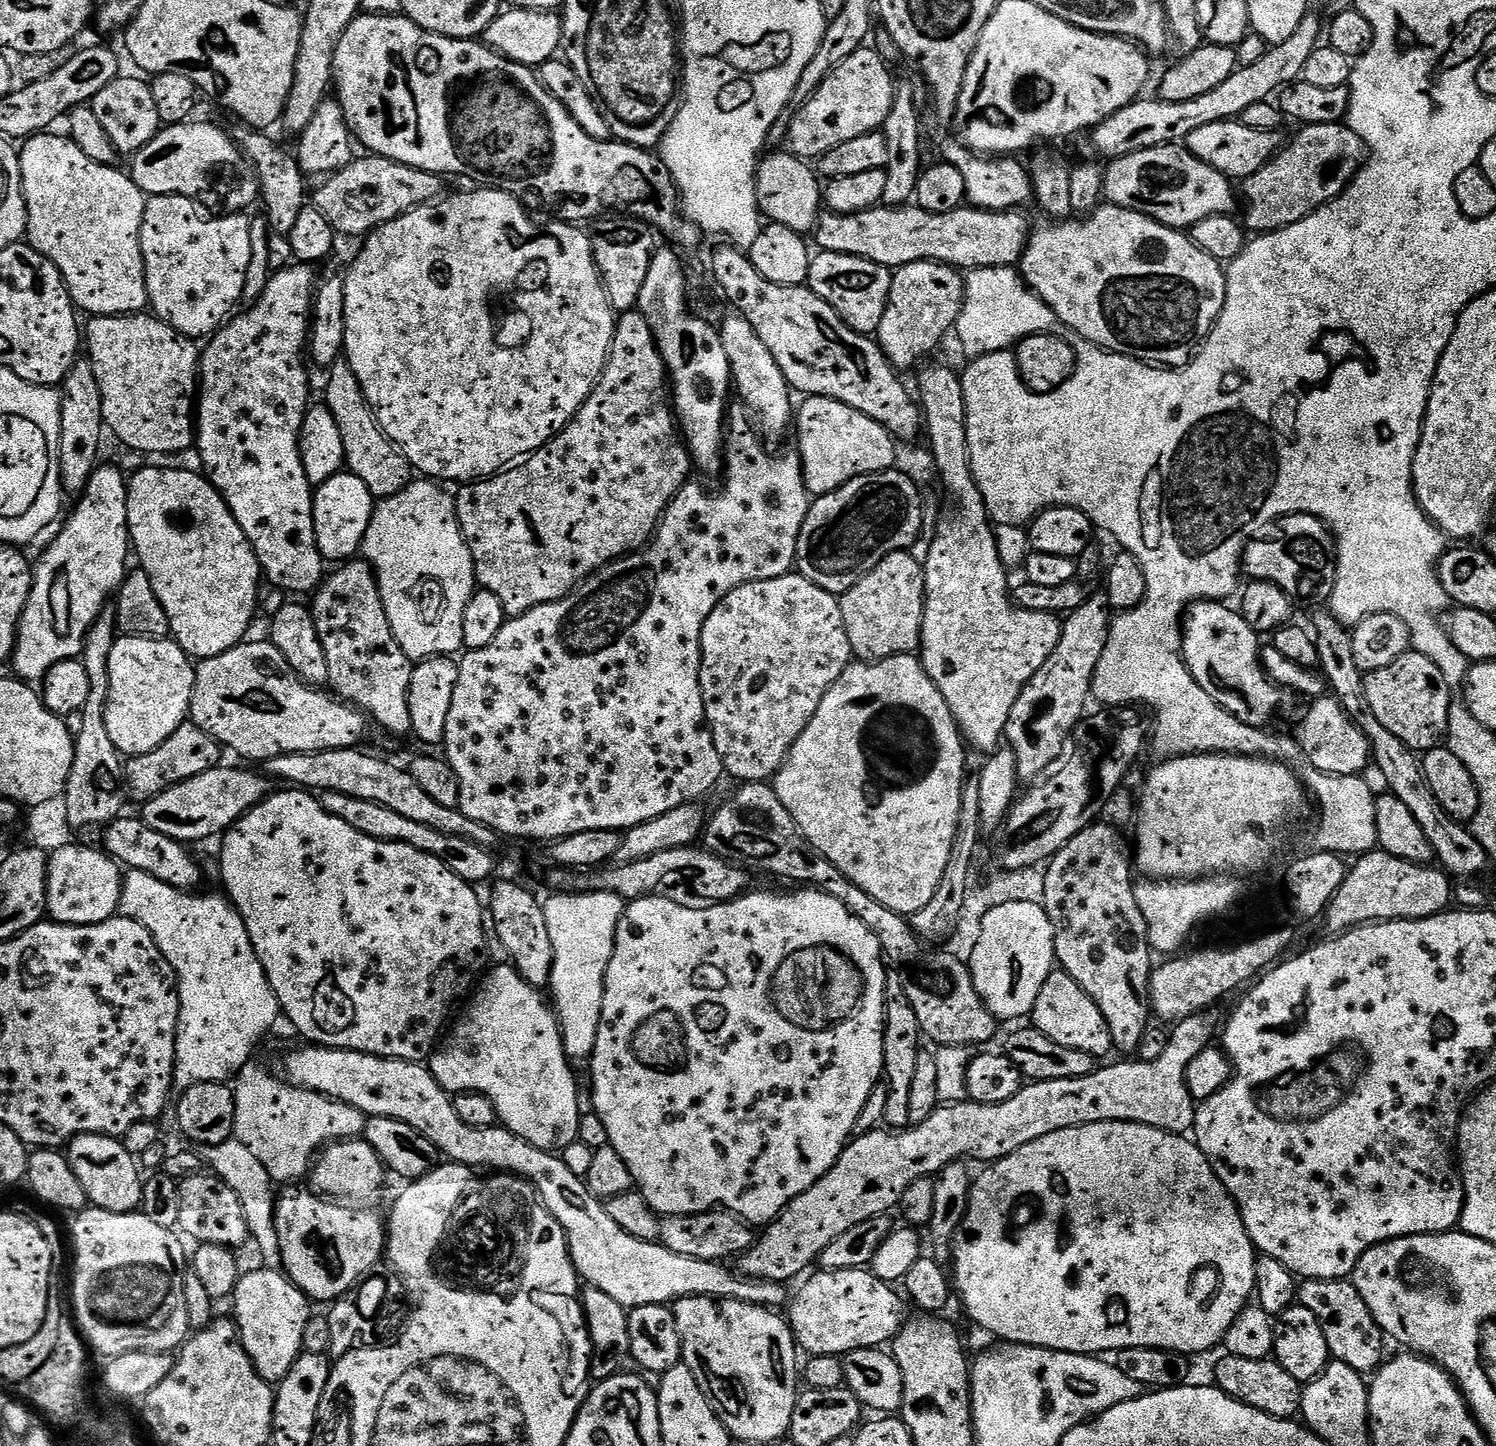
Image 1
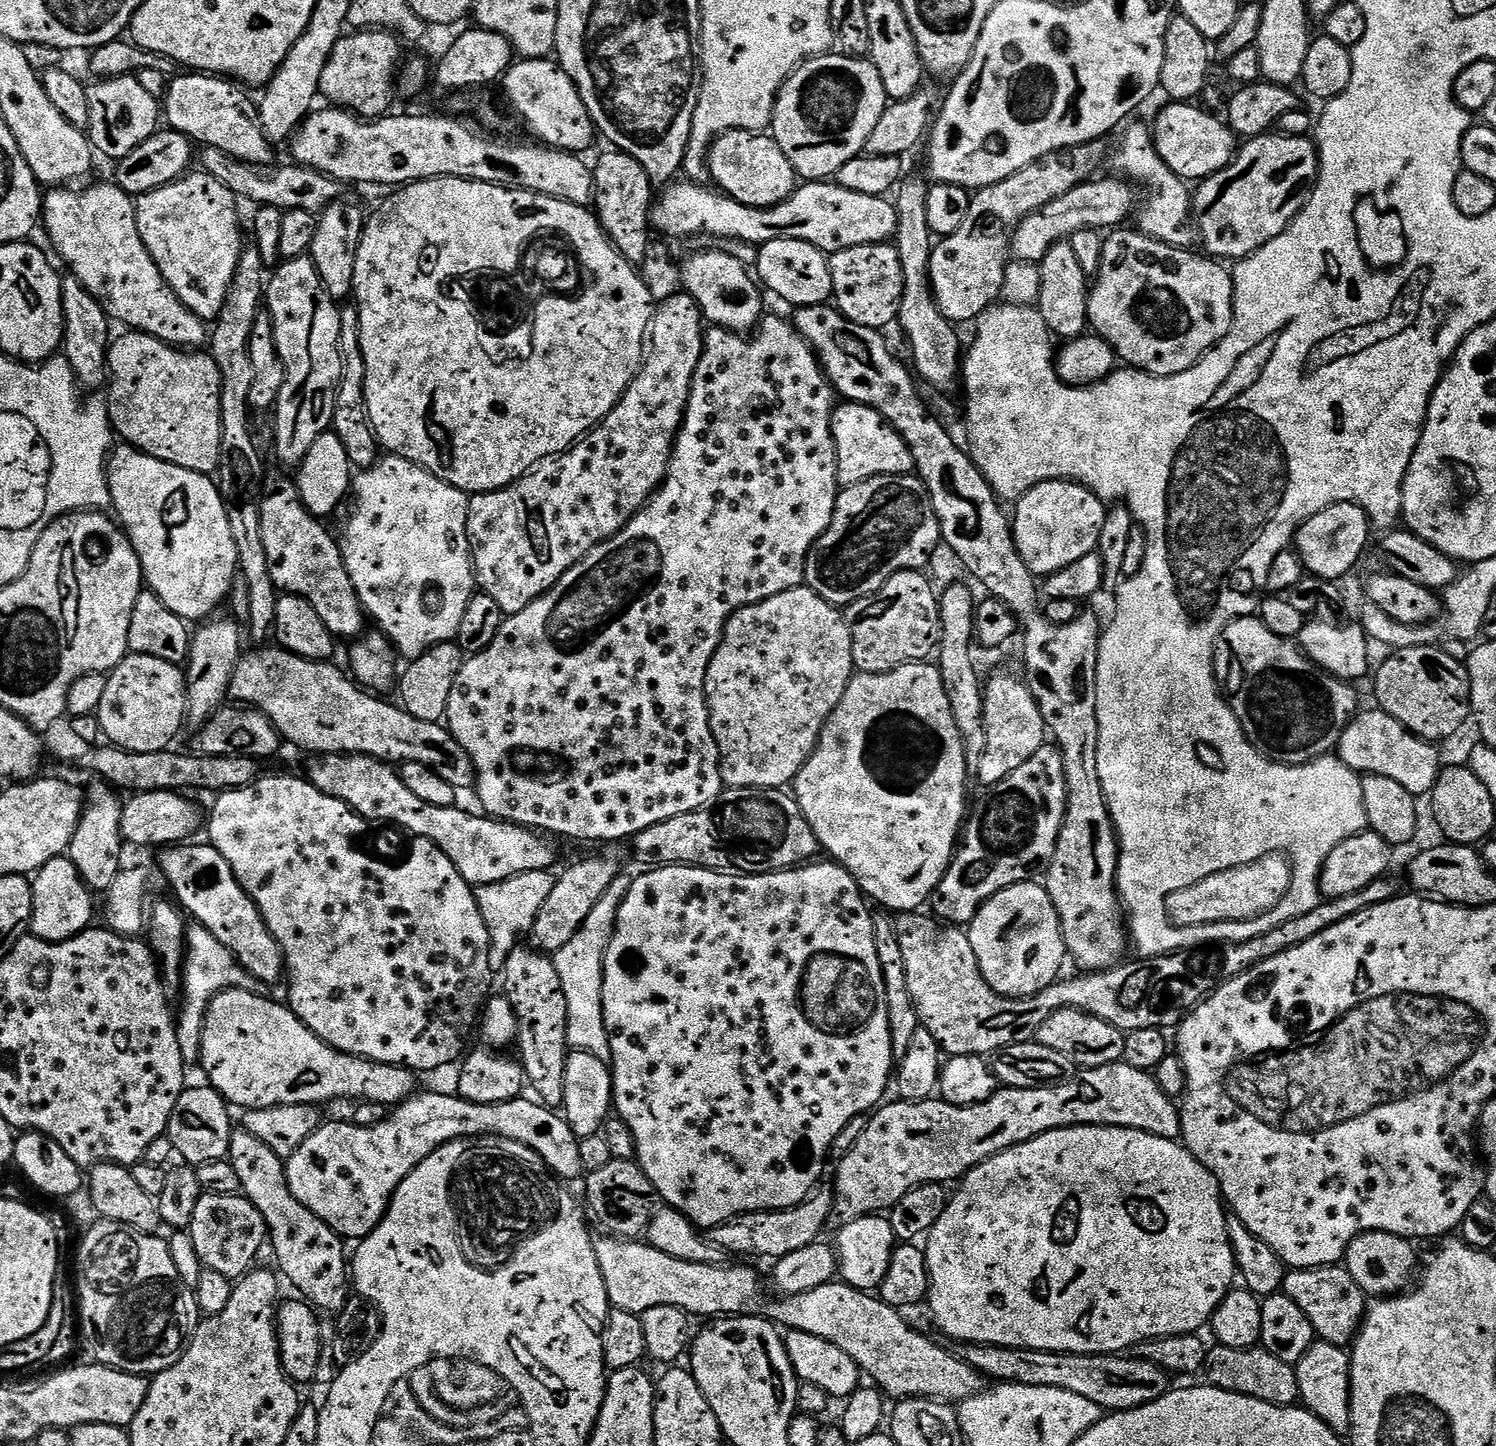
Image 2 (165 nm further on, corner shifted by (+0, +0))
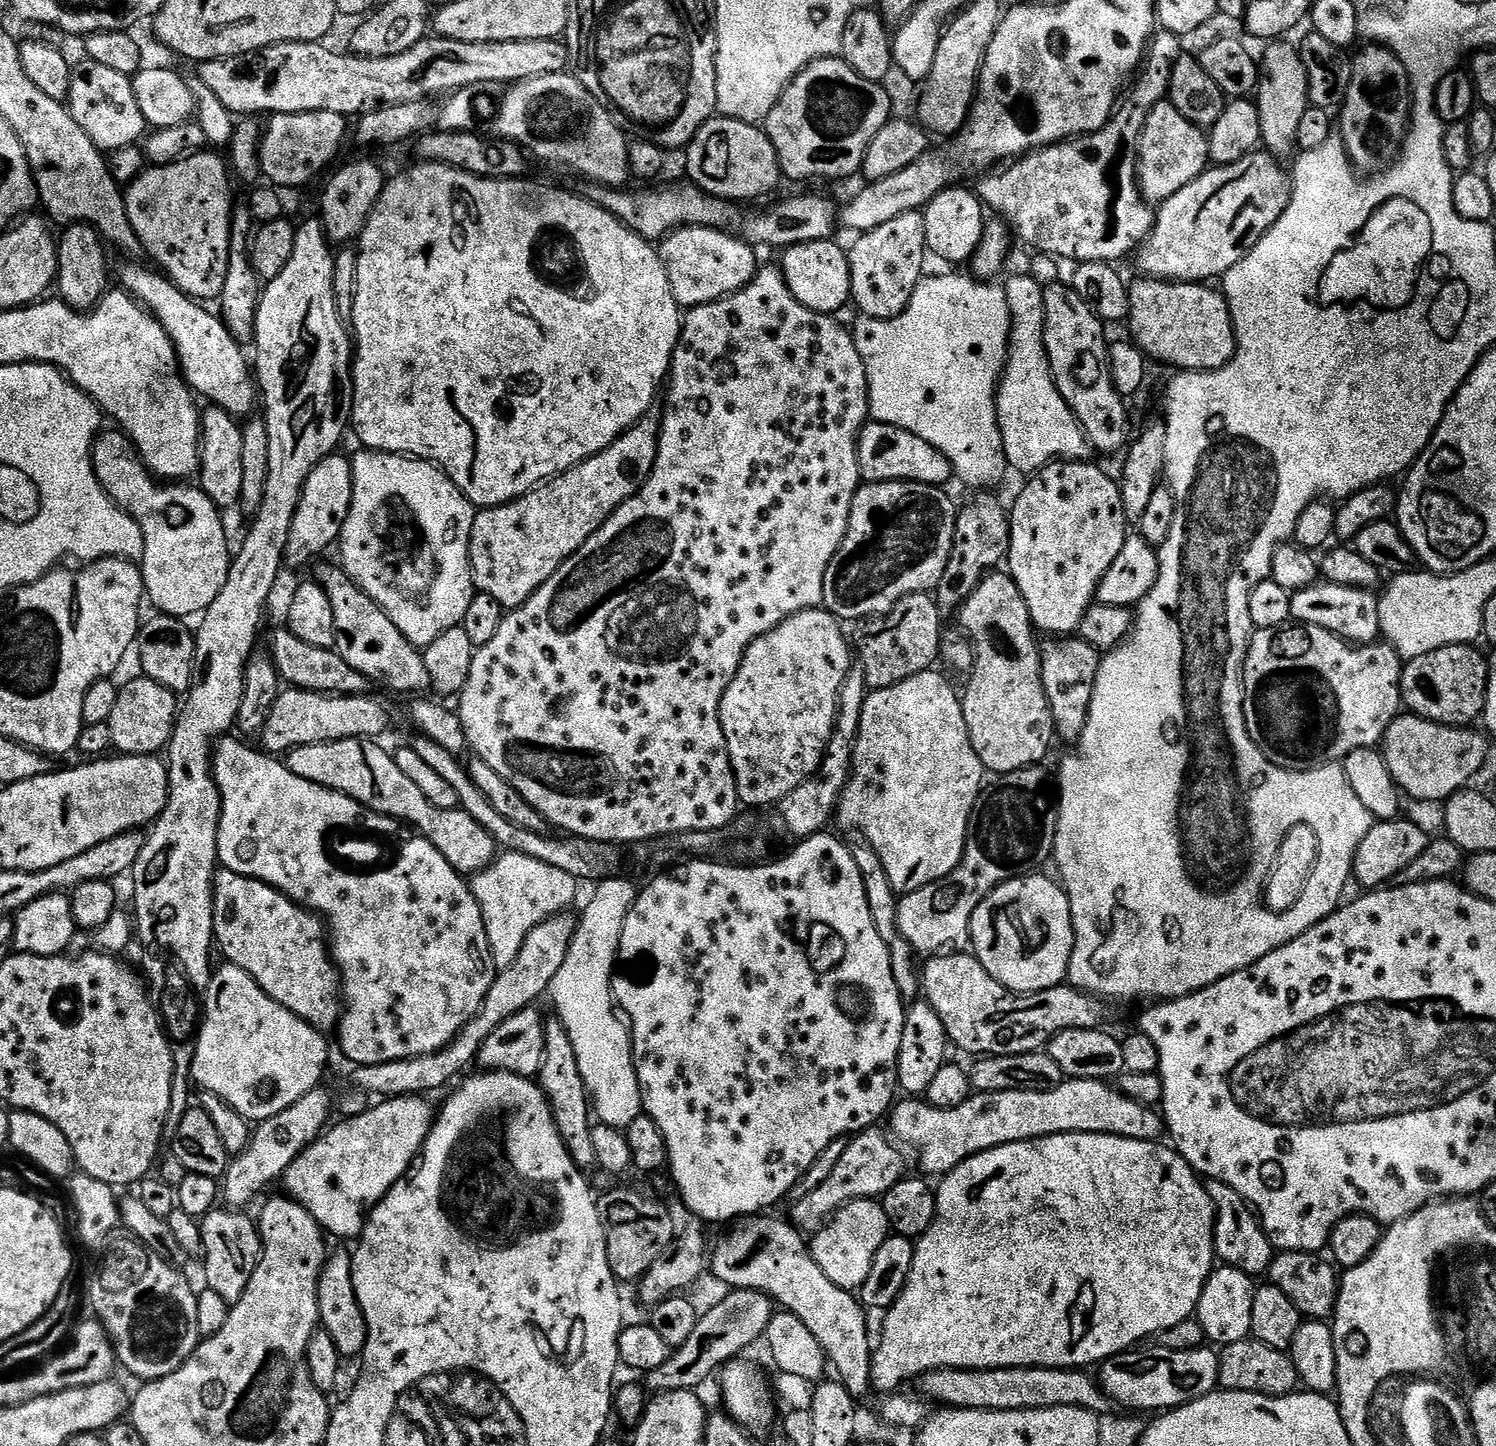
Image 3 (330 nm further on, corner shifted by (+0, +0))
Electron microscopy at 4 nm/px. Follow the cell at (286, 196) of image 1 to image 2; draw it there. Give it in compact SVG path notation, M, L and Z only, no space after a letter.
M177 74L167 81L162 97L162 116L171 131L181 132L197 145L217 148L247 164L271 165L274 146L266 138L256 117L257 101L251 100L243 91L247 92L223 76Z

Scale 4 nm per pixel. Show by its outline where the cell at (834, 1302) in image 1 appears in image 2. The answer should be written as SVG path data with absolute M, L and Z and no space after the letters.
M965 1344L959 1349L958 1355L989 1381L1070 1390L1070 1394L1082 1394L1082 1398L1090 1398L1090 1402L1109 1413L1125 1412L1154 1402L1170 1388L1169 1373L1163 1372L1150 1362L1136 1359L1132 1354L1087 1356L1077 1352L1047 1352L993 1344Z

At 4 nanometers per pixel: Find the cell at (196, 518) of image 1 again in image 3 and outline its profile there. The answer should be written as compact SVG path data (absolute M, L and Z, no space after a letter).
M119 430L101 431L92 445L92 468L104 493L119 507L136 519L144 535L144 554L142 571L144 590L147 599L163 615L177 618L195 617L214 602L218 590L228 577L230 548L228 536L224 533L224 524L220 521L221 509L199 487L187 488L184 482L157 482L152 473L144 466L144 461L136 454L132 441Z

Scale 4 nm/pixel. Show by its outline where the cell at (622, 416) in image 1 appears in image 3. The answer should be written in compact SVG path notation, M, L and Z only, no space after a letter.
M653 410L644 415L630 430L626 430L606 450L594 454L589 460L575 464L570 470L553 476L551 480L535 487L526 495L509 504L499 504L496 508L481 508L477 511L472 527L472 541L468 547L468 557L472 559L472 582L476 592L485 592L494 598L506 610L520 608L534 593L547 582L618 510L622 502L626 502L640 487L647 482L654 470L654 462L658 458L658 442L660 441L660 422L662 416Z

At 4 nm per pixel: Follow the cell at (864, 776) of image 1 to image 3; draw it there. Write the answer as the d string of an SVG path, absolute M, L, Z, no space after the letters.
M929 670L914 674L914 678L906 678L889 688L877 688L869 691L862 706L862 722L858 726L856 744L852 747L852 772L848 775L848 784L840 796L840 803L834 813L835 823L844 828L857 828L861 832L863 843L878 854L882 866L886 866L886 878L890 878L890 886L898 894L913 892L935 880L946 878L960 865L964 857L964 843L968 840L968 819L976 800L980 797L980 790L985 783L986 769L978 758L974 746L970 742L970 734L964 717L964 706L958 692L952 689L952 684L937 670Z

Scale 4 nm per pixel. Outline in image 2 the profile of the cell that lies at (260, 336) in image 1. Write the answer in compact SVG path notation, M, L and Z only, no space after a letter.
M291 479L282 481L272 496L266 496L259 501L262 543L266 545L270 578L277 589L289 596L304 596L306 602L318 610L318 618L326 622L326 630L330 630L333 637L359 637L365 631L366 613L354 590L354 582L350 582L339 543L320 525L323 523L306 510L300 501L300 489Z

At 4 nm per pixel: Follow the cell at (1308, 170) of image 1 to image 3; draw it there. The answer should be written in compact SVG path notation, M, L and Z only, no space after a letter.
M1257 150L1244 156L1238 162L1233 164L1222 164L1219 166L1209 167L1194 182L1190 182L1186 186L1182 186L1182 190L1178 190L1178 194L1174 194L1170 199L1164 201L1155 209L1156 222L1153 224L1148 237L1141 242L1140 247L1134 253L1134 261L1136 260L1136 268L1140 271L1139 275L1144 278L1154 280L1174 280L1181 284L1194 284L1197 282L1212 282L1212 279L1223 277L1224 273L1229 272L1234 266L1238 266L1238 262L1242 262L1242 258L1246 258L1246 254L1264 235L1271 230L1274 222L1278 222L1278 218L1282 218L1282 214L1286 210L1286 206L1292 197L1292 178L1287 167L1283 168L1283 163L1278 162L1277 157L1273 156L1267 150Z

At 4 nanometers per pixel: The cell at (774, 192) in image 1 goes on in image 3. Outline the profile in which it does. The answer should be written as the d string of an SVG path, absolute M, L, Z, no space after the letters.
M728 116L707 120L686 145L687 152L687 179L703 192L721 196L724 200L756 200L774 191L782 181L778 154L767 131L756 124L747 124L744 120L732 120Z

